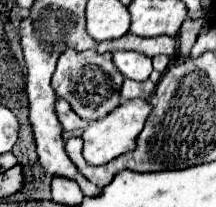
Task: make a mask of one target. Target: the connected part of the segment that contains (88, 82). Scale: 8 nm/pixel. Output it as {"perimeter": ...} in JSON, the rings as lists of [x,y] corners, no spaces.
{"perimeter":[[[68,49],[58,57],[58,65],[52,77],[52,87],[58,97],[66,99],[76,115],[80,115],[86,121],[102,119],[106,117],[116,105],[120,103],[120,87],[122,87],[122,73],[114,67],[110,53],[96,53],[92,49],[88,51],[76,51]]]}

